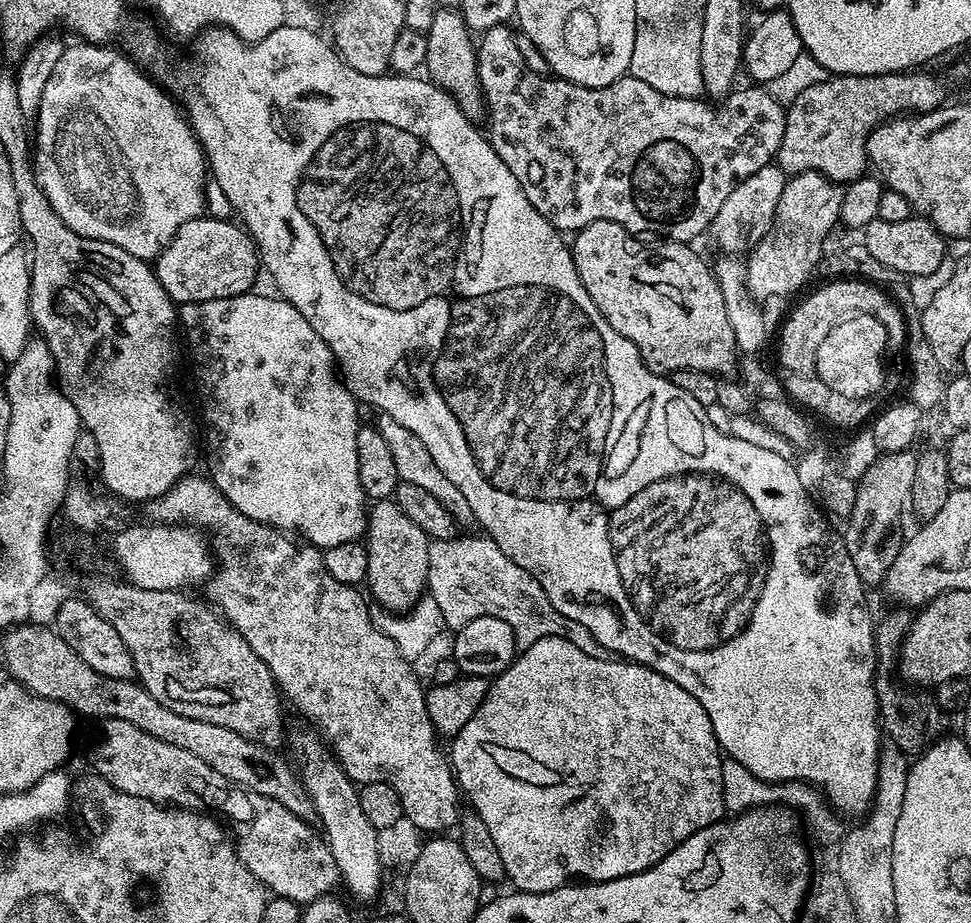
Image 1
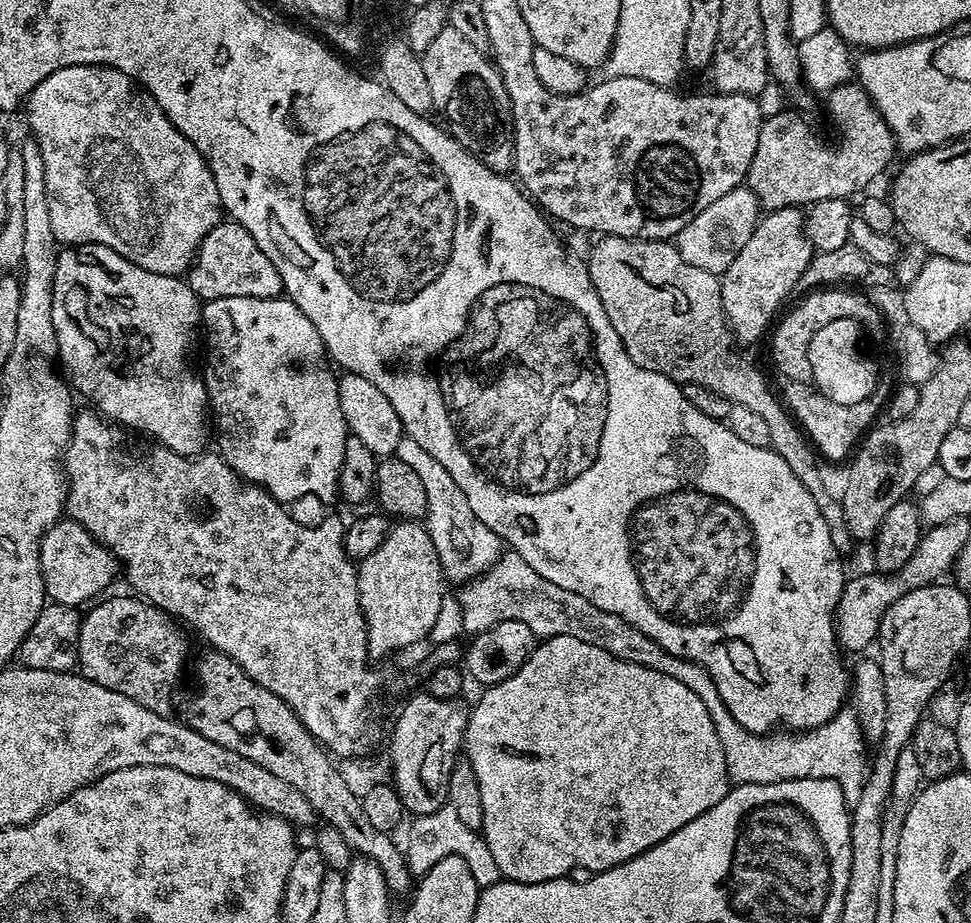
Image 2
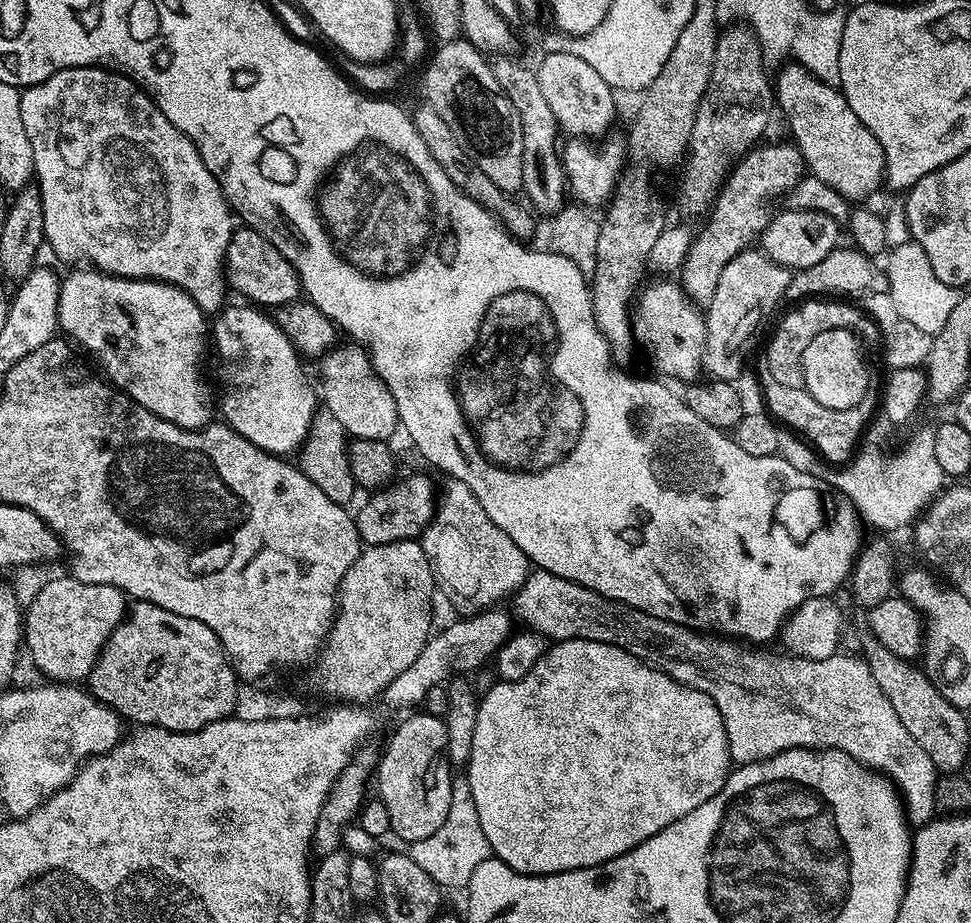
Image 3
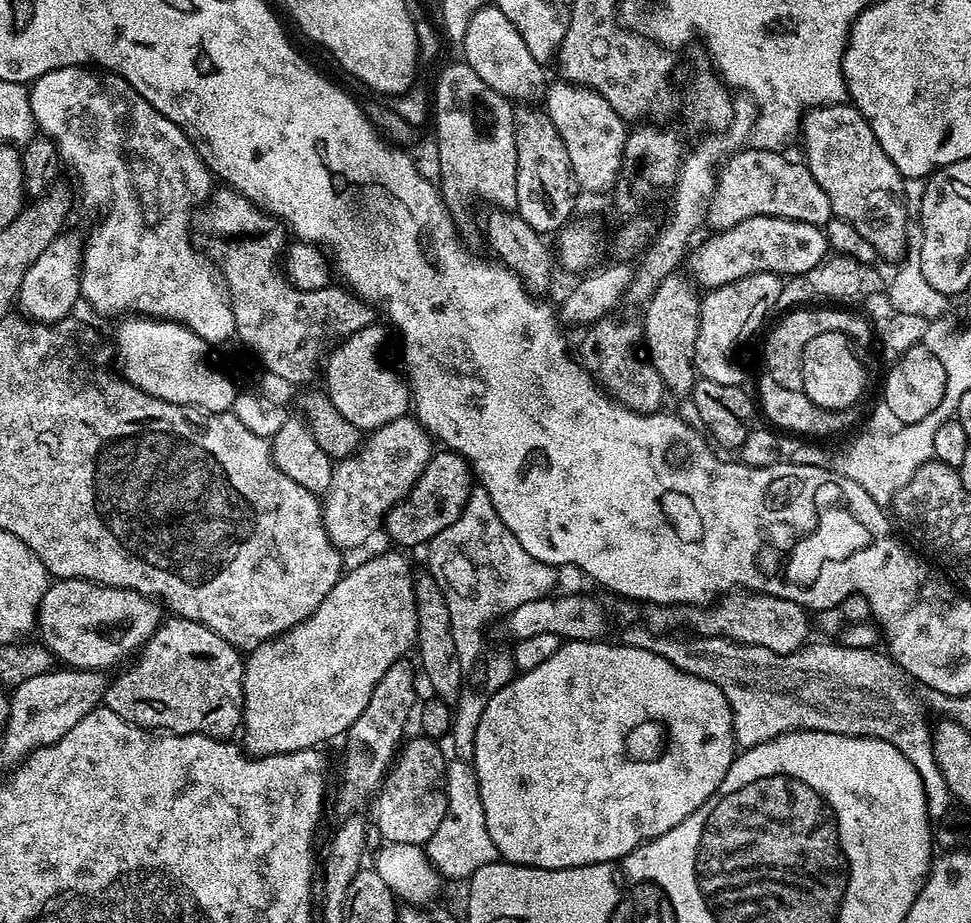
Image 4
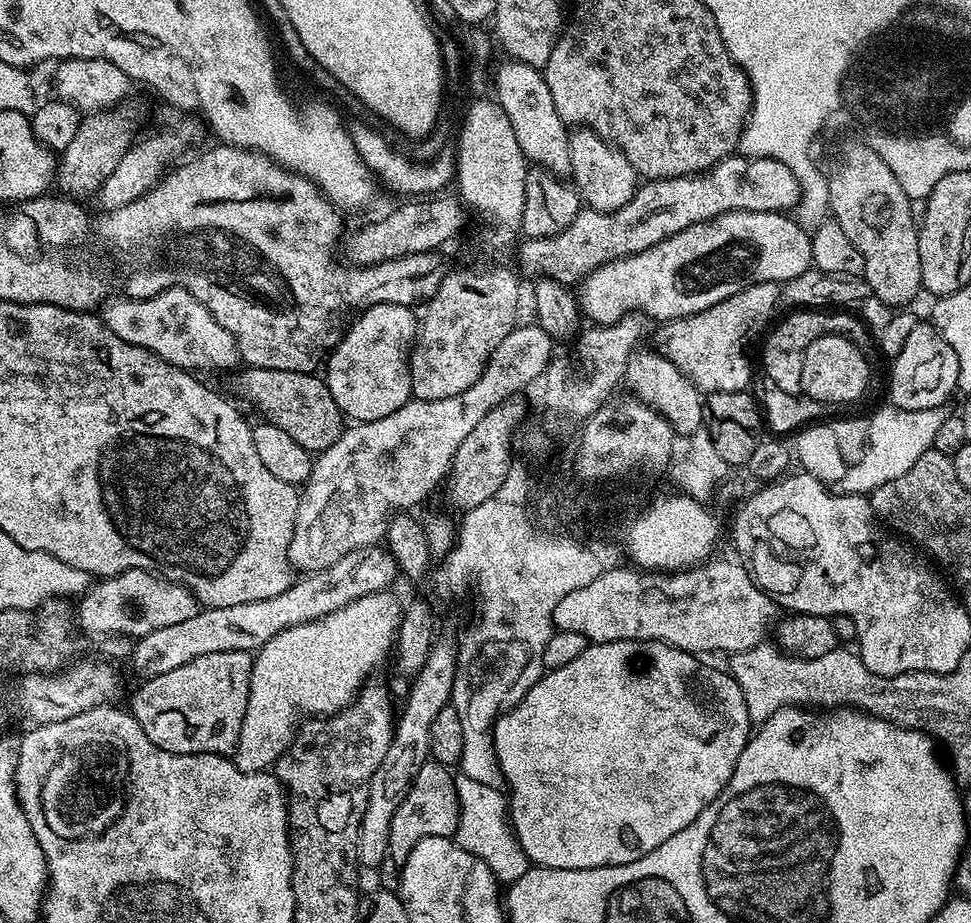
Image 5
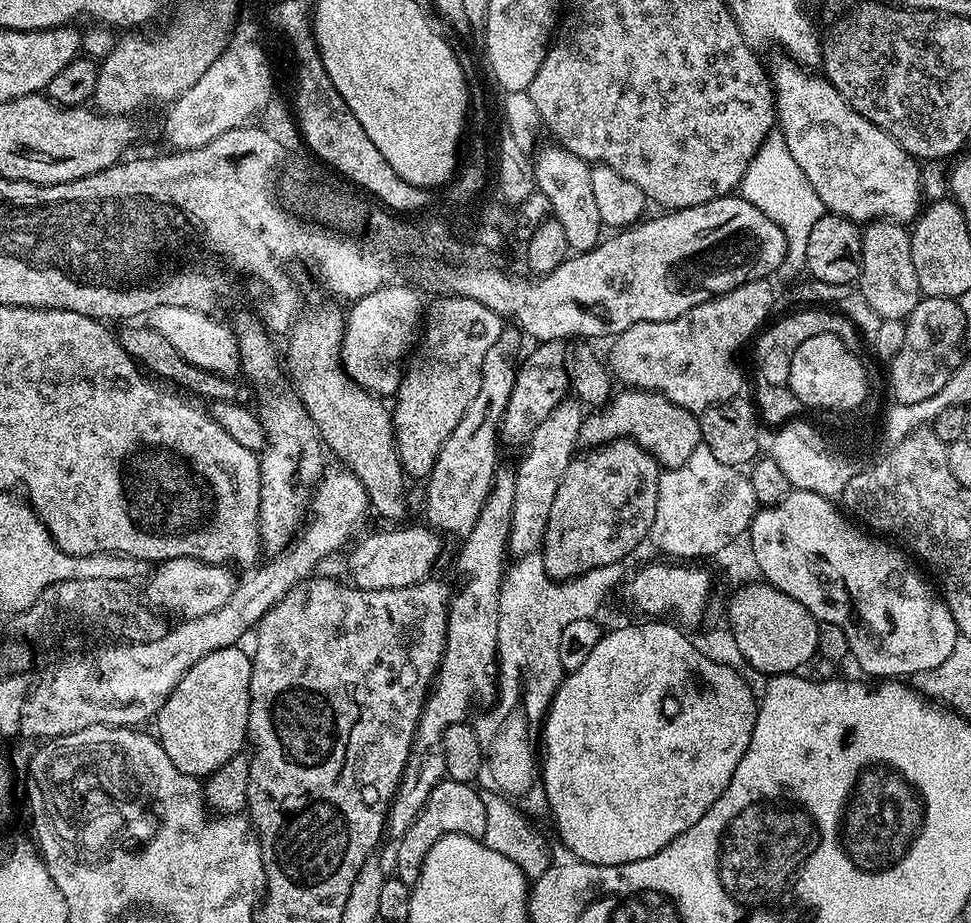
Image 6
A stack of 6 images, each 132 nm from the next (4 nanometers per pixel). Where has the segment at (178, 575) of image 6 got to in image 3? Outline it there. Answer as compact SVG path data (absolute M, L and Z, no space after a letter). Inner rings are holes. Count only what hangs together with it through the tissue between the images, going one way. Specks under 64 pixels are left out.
M71 574L48 580L23 613L22 633L26 652L32 655L41 677L52 682L80 682L92 672L112 632L124 621L124 591L105 584L84 584Z

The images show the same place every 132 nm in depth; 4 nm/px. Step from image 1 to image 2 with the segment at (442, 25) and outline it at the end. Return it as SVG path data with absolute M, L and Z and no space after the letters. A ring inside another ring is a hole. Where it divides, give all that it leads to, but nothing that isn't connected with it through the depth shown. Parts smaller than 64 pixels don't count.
M445 27L422 53L432 107L444 115L447 131L478 162L501 174L513 171L514 138L510 98L500 73L485 53L474 50L458 30Z

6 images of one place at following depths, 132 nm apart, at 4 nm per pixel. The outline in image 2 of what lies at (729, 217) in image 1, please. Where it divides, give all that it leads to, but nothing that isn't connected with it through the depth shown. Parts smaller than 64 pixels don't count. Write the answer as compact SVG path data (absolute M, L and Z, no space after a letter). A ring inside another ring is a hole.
M747 186L735 188L706 206L701 214L695 215L693 221L682 228L674 238L676 249L690 266L706 270L708 273L723 275L729 268L730 262L737 257L738 251L742 250L753 236L761 212L758 196Z

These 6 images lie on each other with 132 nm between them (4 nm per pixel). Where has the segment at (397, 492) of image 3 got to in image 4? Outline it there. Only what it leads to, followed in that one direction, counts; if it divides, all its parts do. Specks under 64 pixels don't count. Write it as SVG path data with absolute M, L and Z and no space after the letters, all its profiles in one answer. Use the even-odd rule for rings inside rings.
M437 451L424 468L424 473L417 478L411 492L389 510L382 525L383 531L388 531L389 538L396 543L393 545L404 550L416 548L419 544L427 545L462 514L473 487L474 473L468 461L459 452Z

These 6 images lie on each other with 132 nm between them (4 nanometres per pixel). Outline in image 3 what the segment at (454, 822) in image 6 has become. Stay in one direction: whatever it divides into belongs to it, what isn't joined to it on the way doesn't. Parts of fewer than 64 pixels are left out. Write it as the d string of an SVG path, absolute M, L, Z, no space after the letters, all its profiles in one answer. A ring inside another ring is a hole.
M423 710L413 711L396 729L388 740L388 745L379 755L374 769L374 784L380 787L378 798L386 802L386 810L390 810L390 826L395 835L400 835L409 845L420 839L430 838L446 820L450 811L453 769L447 758L447 728L443 719L431 716Z

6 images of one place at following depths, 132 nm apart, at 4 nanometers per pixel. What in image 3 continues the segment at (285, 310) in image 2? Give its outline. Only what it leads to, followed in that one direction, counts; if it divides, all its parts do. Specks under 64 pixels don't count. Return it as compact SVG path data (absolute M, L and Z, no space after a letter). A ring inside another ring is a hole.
M239 302L223 311L211 321L210 336L216 339L216 356L220 359L220 384L224 389L218 392L218 412L223 423L233 428L256 448L272 453L273 456L288 458L299 453L318 411L318 388L304 369L305 361L290 338L267 311L247 303Z

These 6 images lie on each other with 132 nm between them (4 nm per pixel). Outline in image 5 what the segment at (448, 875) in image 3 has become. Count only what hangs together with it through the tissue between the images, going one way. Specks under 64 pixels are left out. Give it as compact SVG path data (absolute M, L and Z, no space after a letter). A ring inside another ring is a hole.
M457 773L453 780L459 796L459 824L454 839L460 848L474 854L477 860L486 862L497 879L504 884L512 883L528 872L530 861L522 850L508 819L508 802L499 789L483 785L464 773Z

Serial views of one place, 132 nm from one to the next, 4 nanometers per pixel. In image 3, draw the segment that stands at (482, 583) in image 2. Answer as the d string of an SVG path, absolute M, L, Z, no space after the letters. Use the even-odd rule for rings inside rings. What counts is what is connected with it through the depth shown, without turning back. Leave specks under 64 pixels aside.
M539 570L529 571L528 577L514 594L515 600L515 619L519 623L521 620L524 623L521 625L527 626L531 631L547 636L549 641L597 640L603 644L618 646L627 650L631 656L637 656L645 664L659 668L671 680L682 682L694 690L702 690L702 694L706 694L712 699L714 706L718 706L718 714L722 714L728 752L733 763L752 764L794 748L814 748L817 751L838 749L863 766L889 776L901 794L905 816L913 827L926 825L935 819L935 786L940 773L926 750L918 745L911 737L910 730L903 726L885 691L879 689L874 681L863 657L844 656L845 654L839 652L822 660L806 660L788 654L766 654L764 650L751 648L728 638L713 638L697 629L651 616L637 608L631 608L628 604L599 596L586 586L575 584L566 578L558 578L558 574Z

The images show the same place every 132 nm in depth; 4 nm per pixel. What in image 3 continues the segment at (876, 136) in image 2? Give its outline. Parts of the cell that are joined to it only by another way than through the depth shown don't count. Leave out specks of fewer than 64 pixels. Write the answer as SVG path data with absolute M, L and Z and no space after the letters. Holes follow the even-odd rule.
M761 143L753 147L736 161L728 173L728 179L711 205L708 222L700 233L695 233L684 264L678 271L679 283L697 305L706 306L712 301L722 270L726 270L735 256L763 237L774 215L772 199L775 196L787 197L792 187L806 175L804 155L795 143L787 143Z

